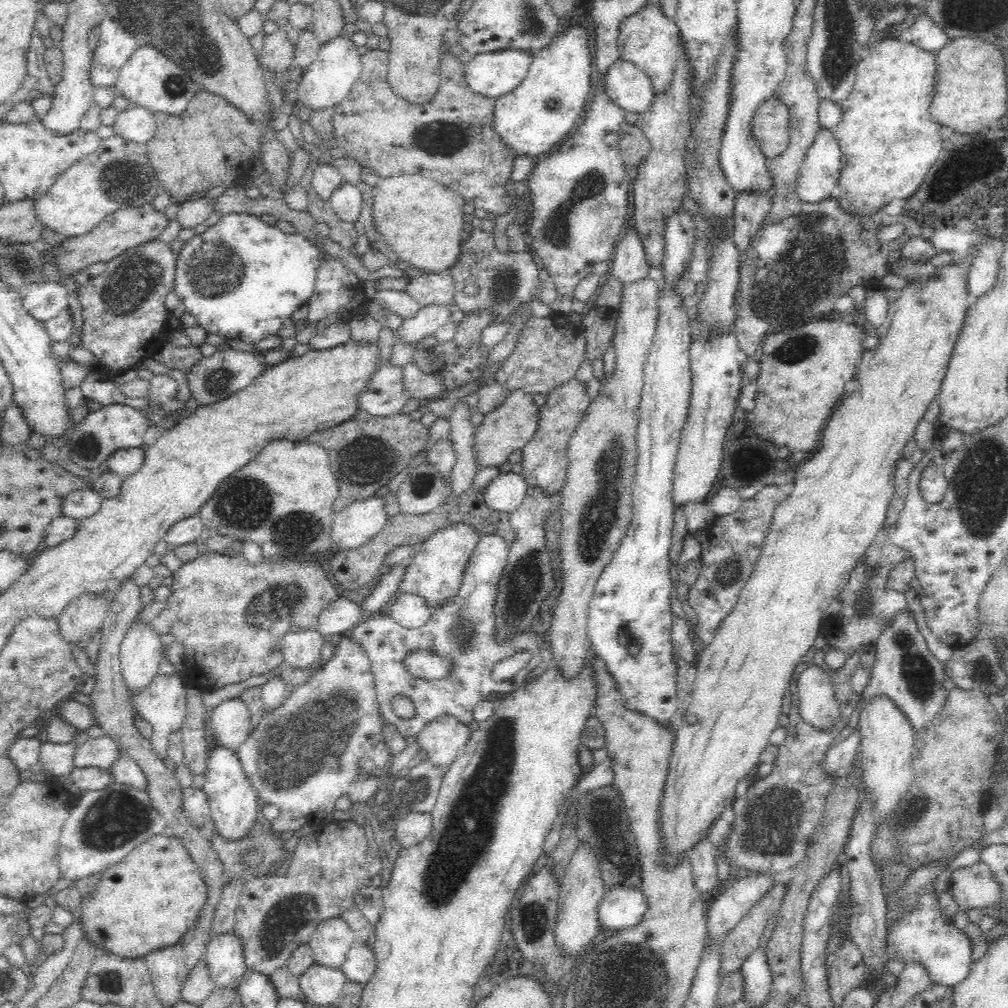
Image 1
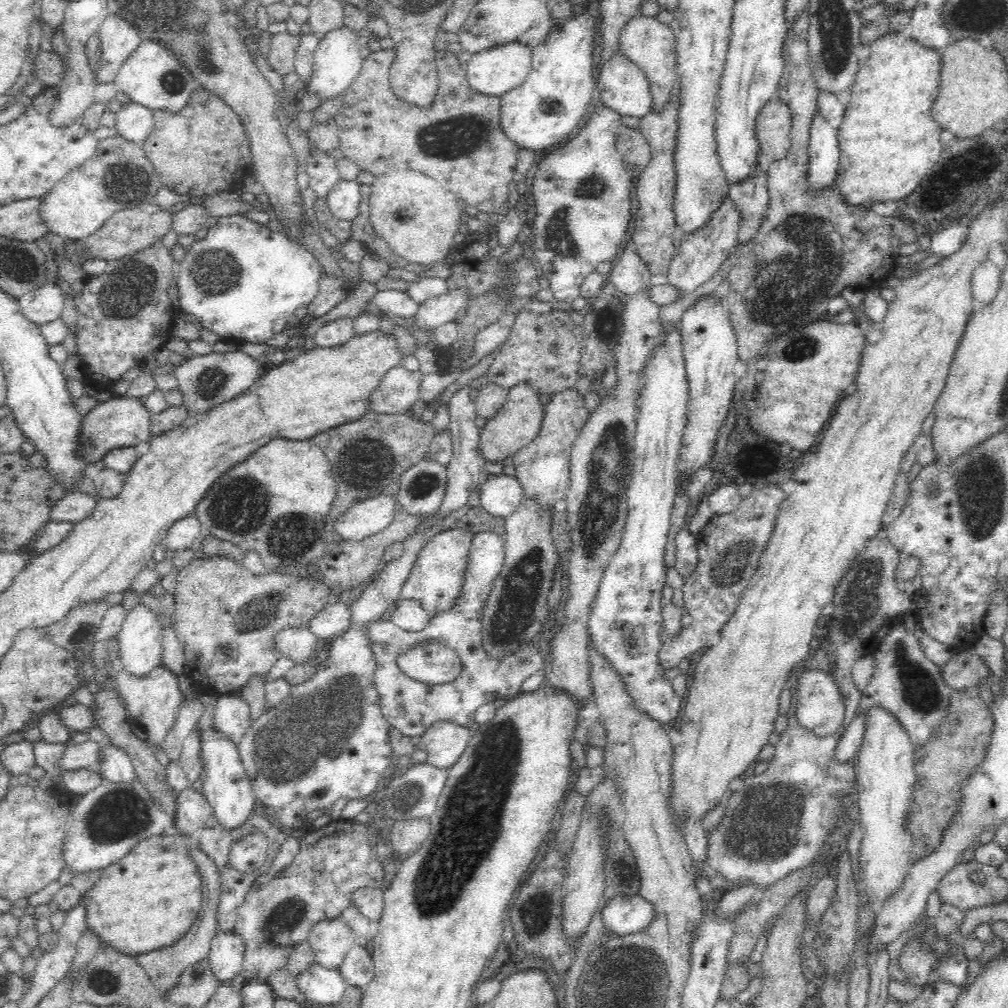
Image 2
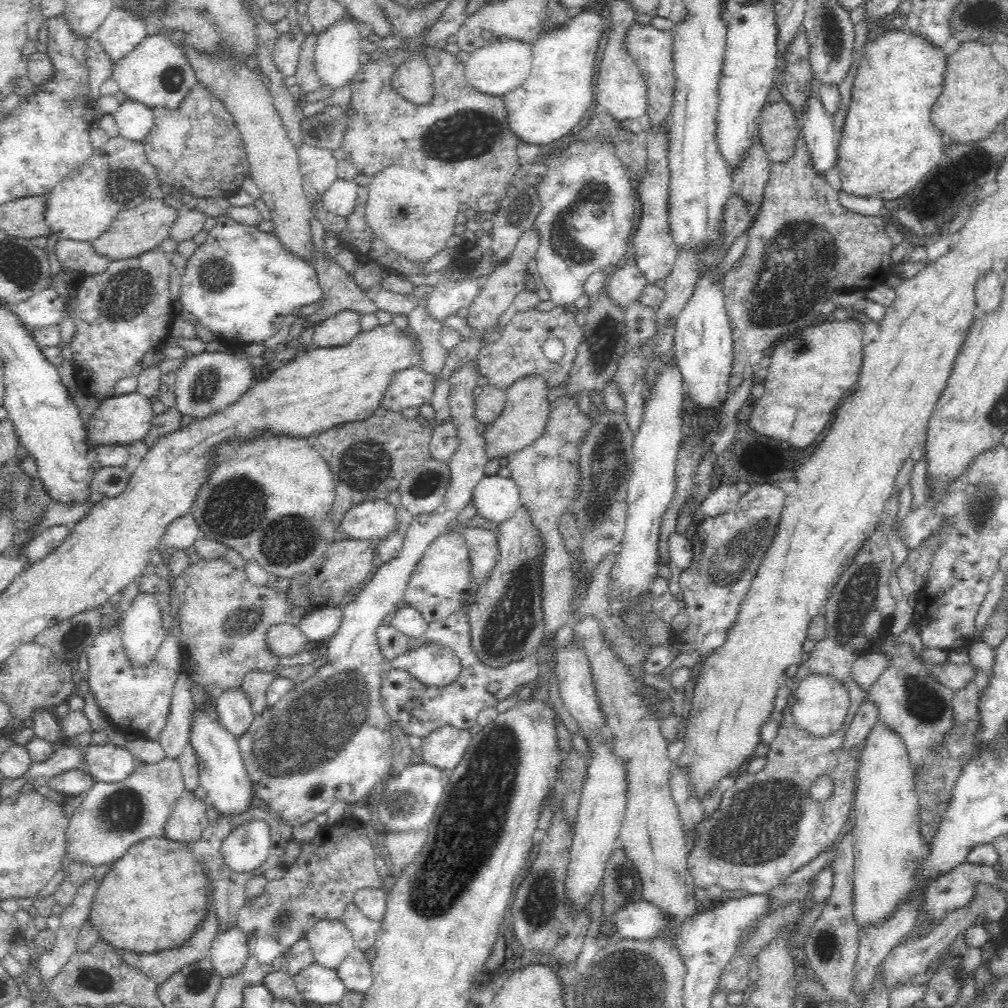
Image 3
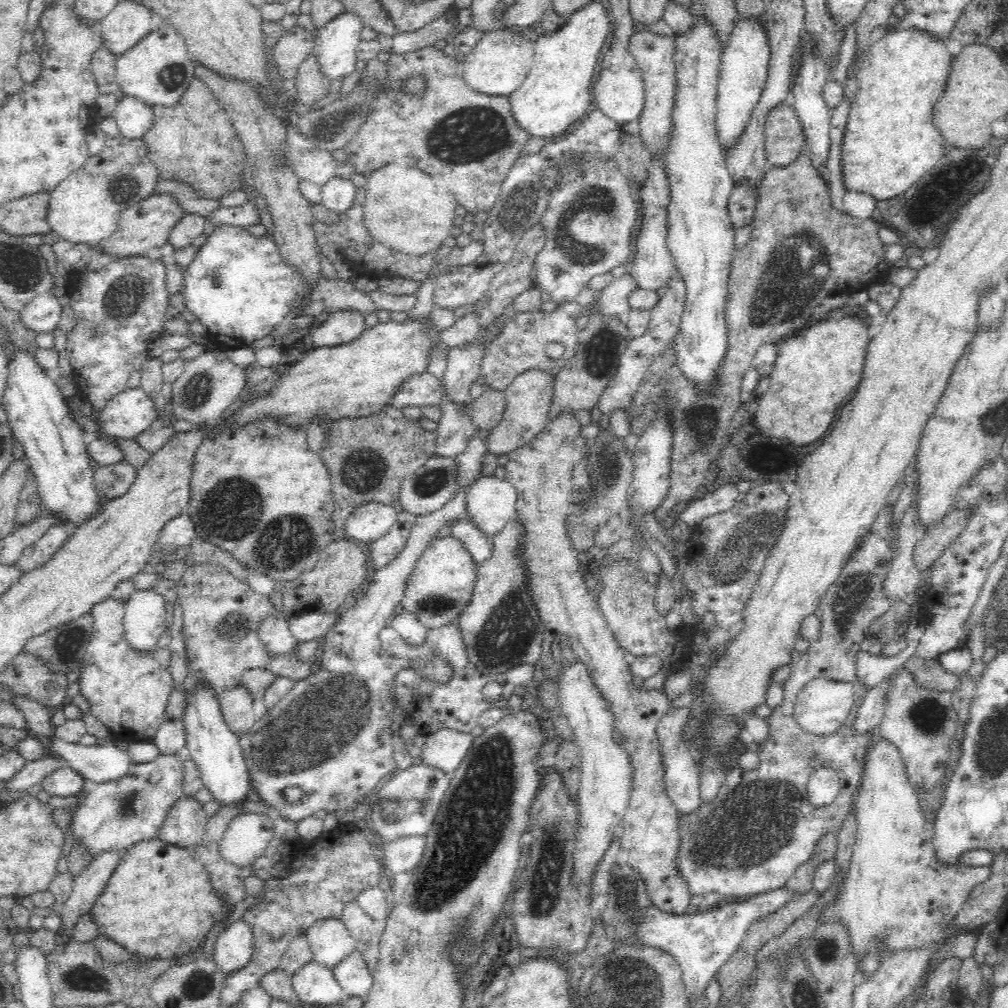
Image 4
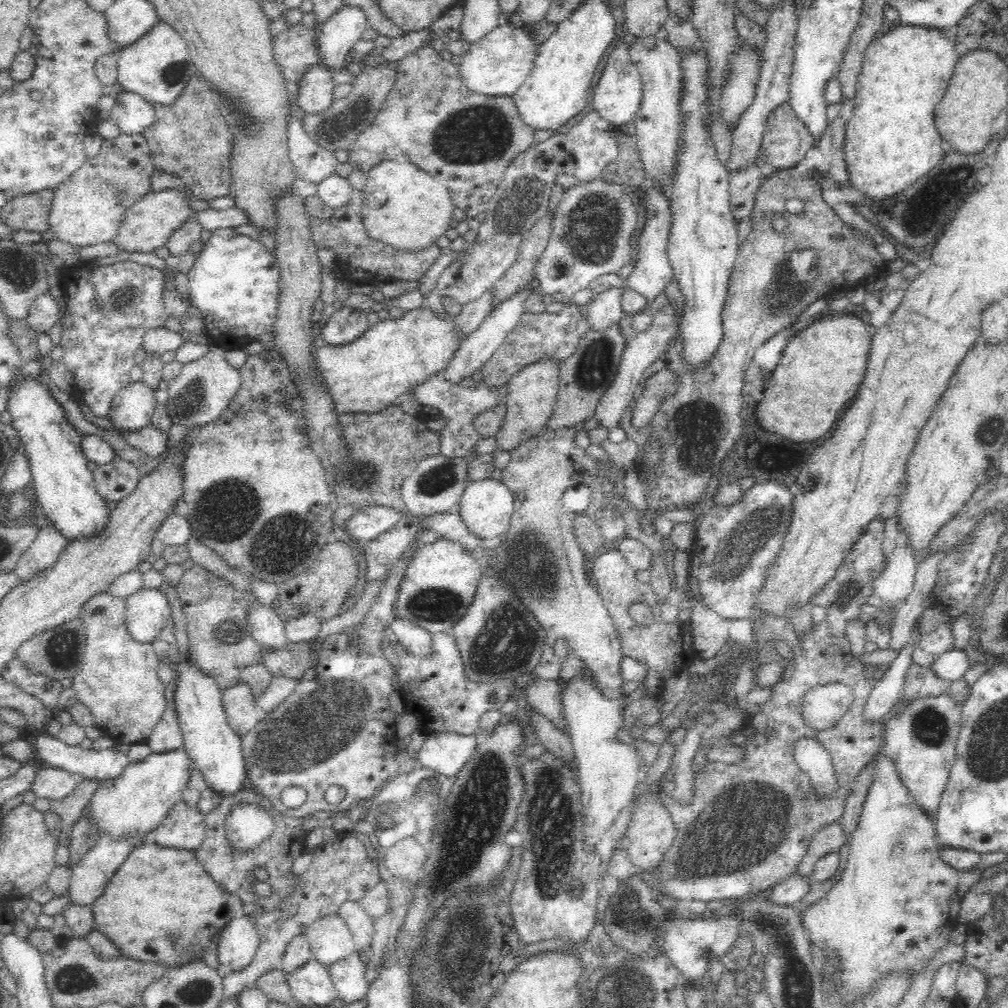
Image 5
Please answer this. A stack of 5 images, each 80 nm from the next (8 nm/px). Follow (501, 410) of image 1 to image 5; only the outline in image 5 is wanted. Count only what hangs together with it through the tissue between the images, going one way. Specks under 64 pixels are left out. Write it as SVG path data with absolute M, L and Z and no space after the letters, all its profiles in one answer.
M540 360L540 362L528 364L510 378L505 390L507 409L502 424L493 434L498 452L509 452L509 450L515 449L525 440L532 438L534 434L545 431L556 402L559 366L560 363L558 362Z

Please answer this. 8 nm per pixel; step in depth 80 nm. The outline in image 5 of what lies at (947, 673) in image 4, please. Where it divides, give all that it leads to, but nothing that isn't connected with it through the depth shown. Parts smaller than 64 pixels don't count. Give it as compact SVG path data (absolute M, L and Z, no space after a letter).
M912 661L905 673L901 698L938 696L947 693L950 686L952 681L940 677L932 665L921 666Z

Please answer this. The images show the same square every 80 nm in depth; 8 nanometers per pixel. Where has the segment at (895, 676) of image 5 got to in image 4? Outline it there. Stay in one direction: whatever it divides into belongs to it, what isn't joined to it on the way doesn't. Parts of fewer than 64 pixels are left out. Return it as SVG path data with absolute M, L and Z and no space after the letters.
M886 679L864 695L852 725L853 736L876 732L883 715L883 694L888 683Z

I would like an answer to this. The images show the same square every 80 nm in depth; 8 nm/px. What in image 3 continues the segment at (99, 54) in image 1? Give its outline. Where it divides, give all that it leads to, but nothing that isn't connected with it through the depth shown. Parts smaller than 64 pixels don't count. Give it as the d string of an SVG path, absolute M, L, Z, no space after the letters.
M114 7L103 20L96 36L112 67L121 62L147 38L146 24L133 14Z

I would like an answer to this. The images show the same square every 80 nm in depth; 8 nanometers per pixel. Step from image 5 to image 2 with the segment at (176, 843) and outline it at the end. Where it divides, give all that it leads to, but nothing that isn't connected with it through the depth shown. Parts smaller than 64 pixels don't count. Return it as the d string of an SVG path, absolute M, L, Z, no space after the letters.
M192 786L178 793L177 804L175 824L181 828L183 834L197 835L202 828L205 828L208 818L213 815L204 795Z

